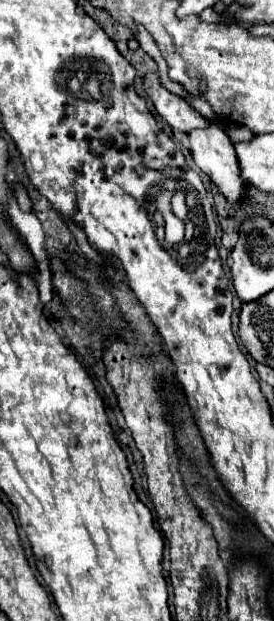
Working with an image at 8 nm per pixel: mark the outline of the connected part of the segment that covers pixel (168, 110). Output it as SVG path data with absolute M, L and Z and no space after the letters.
M147 75L145 89L157 113L171 125L171 129L181 133L191 133L193 129L209 127L209 121L203 115L199 115L195 109L191 109L183 97L177 97L169 93L165 87L161 87L157 75Z

